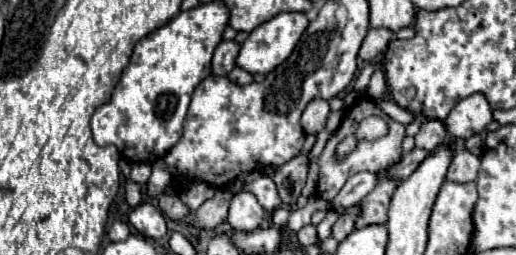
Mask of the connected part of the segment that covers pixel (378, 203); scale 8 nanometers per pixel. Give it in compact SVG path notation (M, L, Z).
M384 179L384 181L380 181L380 185L376 185L376 189L372 193L368 193L360 201L362 215L358 217L356 227L364 227L364 225L372 225L372 223L386 223L388 203L390 203L390 197L392 197L396 185L398 185L398 181Z

